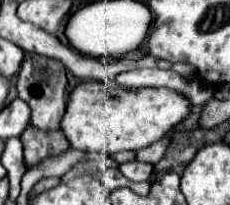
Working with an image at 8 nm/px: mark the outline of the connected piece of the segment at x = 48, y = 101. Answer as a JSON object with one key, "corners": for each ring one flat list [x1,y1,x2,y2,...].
{"corners":[[33,56,21,64,21,72,17,76,17,94,31,108,31,124,41,130,59,130,59,122,65,112,65,66,59,60,47,56]]}

